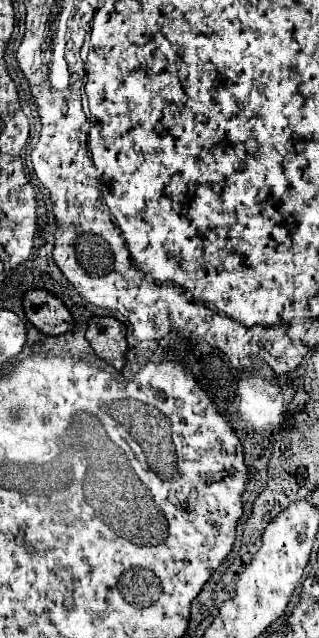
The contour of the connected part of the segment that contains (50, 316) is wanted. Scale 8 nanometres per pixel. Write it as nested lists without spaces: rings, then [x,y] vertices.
[[[27,290],[23,294],[25,318],[43,334],[59,336],[73,328],[73,318],[65,304],[47,290]]]

